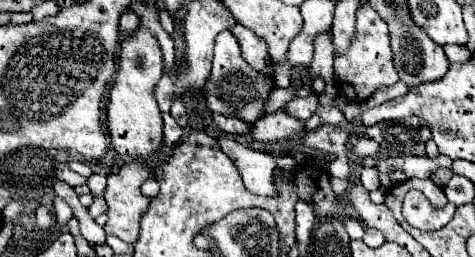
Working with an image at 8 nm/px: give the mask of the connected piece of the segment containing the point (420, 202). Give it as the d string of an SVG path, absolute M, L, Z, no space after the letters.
M409 191L403 200L402 214L406 221L422 231L442 229L454 217L456 205L448 202L443 208L436 209L420 191Z

